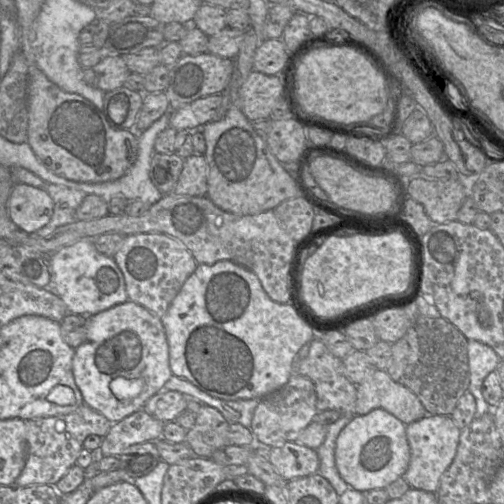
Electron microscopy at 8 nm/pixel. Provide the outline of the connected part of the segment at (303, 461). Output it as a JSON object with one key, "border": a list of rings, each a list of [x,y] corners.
{"border":[[[286,442],[266,449],[265,454],[285,481],[318,473],[316,449],[296,442]]]}

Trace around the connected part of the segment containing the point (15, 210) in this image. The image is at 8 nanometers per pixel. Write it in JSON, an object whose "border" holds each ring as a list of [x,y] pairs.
{"border":[[[14,184],[7,201],[11,220],[28,234],[35,234],[49,223],[54,211],[54,201],[43,189]]]}

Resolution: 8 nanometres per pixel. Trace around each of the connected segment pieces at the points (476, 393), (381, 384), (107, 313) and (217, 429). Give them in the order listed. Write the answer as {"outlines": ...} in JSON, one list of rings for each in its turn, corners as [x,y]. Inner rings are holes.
{"outlines":[[[[468,339],[468,364],[470,383],[468,391],[476,400],[474,418],[479,418],[489,412],[490,406],[482,394],[484,379],[494,371],[501,362],[497,353],[488,345],[477,340]]],[[[375,370],[357,385],[355,414],[365,415],[377,408],[386,410],[405,425],[427,415],[427,411],[418,397],[407,387],[395,382],[385,370]]],[[[130,300],[86,317],[86,339],[75,349],[73,358],[74,380],[85,405],[116,423],[141,410],[151,397],[162,390],[172,376],[165,329],[161,318]]],[[[202,405],[184,442],[192,448],[195,456],[210,458],[216,450],[228,445],[229,425],[218,410]]]]}

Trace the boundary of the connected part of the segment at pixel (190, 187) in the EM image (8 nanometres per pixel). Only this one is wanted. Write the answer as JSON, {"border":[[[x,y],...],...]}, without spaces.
{"border":[[[193,154],[184,161],[179,180],[170,194],[206,196],[208,190],[208,164],[202,154]]]}

